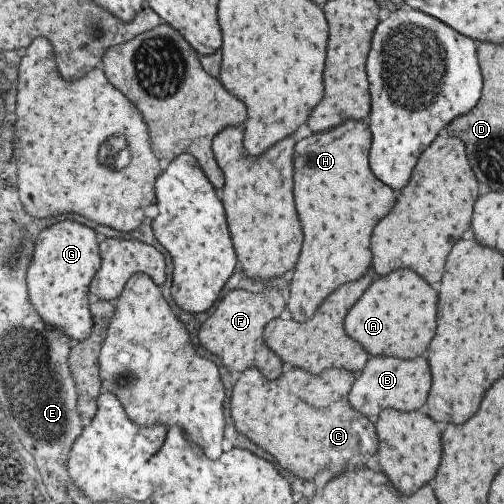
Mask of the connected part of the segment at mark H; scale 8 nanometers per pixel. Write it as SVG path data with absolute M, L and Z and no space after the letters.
M345 120L329 132L311 134L299 140L293 148L293 198L299 224L303 230L303 244L299 258L295 262L287 310L295 322L305 322L315 312L319 302L337 286L357 280L369 266L369 236L373 226L381 216L389 212L395 202L395 194L389 186L381 184L369 170L367 150L369 150L369 127L356 120Z

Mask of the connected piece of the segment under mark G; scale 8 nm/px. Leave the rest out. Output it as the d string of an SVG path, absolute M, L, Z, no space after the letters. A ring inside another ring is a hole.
M62 220L41 230L25 270L25 286L31 308L47 326L61 330L67 338L77 342L85 340L92 331L87 303L88 286L99 265L93 229L71 220Z

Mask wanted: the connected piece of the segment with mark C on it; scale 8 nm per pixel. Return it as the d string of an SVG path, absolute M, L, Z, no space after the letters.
M247 368L240 372L233 386L229 416L233 418L235 430L273 456L295 484L311 480L313 474L323 468L333 470L331 475L336 477L344 467L357 468L365 464L378 448L374 424L347 404L347 392L353 380L353 372L335 368L317 376L291 368L277 380L265 380L256 368Z

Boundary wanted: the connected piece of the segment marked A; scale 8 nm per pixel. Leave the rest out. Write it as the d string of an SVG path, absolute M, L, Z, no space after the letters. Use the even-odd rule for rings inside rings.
M395 270L385 276L379 276L365 288L353 308L349 308L349 312L345 314L343 328L345 334L359 342L367 354L415 358L423 354L429 340L433 338L435 302L437 294L423 278L419 278L411 270Z

